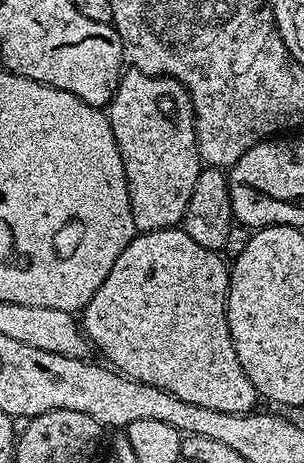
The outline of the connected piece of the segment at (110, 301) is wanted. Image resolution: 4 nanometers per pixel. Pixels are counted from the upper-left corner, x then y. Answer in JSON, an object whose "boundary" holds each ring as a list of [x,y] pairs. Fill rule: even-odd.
{"boundary":[[[170,228],[167,230],[146,230],[134,234],[133,238],[119,252],[111,272],[107,272],[107,280],[99,284],[99,292],[91,296],[79,314],[79,325],[89,340],[94,351],[102,354],[104,361],[110,367],[116,368],[125,377],[135,382],[151,384],[163,388],[171,396],[179,396],[179,400],[187,400],[187,404],[199,404],[199,408],[211,408],[215,412],[229,412],[231,414],[252,414],[258,409],[259,395],[251,380],[247,380],[247,372],[243,372],[243,364],[239,364],[239,356],[235,356],[235,344],[231,340],[231,328],[227,328],[227,292],[229,291],[229,266],[226,259],[218,251],[203,248],[203,244],[195,244],[191,236],[187,236],[184,228]]]}

